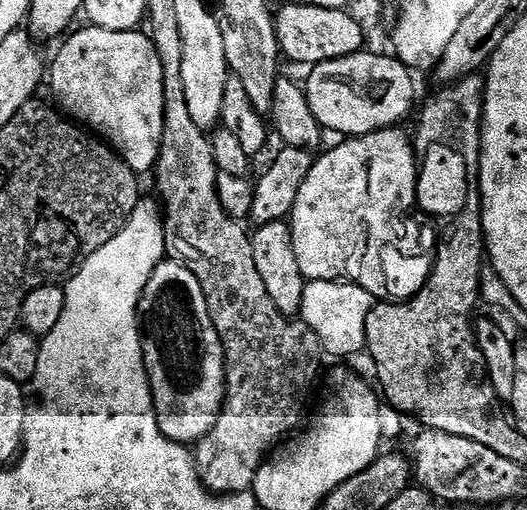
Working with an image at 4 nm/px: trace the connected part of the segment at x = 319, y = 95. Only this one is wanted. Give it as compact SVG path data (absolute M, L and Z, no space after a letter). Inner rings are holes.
M362 51L334 61L324 61L322 65L312 66L308 70L309 82L303 88L307 103L311 103L311 115L320 123L322 130L342 133L342 138L362 137L380 129L392 129L409 113L413 105L414 74L396 56L380 57L377 53Z

